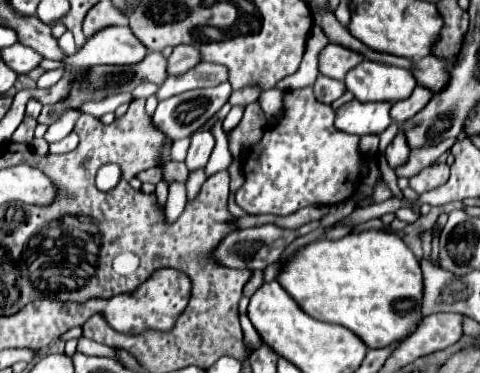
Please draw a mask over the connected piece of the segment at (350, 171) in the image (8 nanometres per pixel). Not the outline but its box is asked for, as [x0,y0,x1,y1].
[237,89,363,215]

